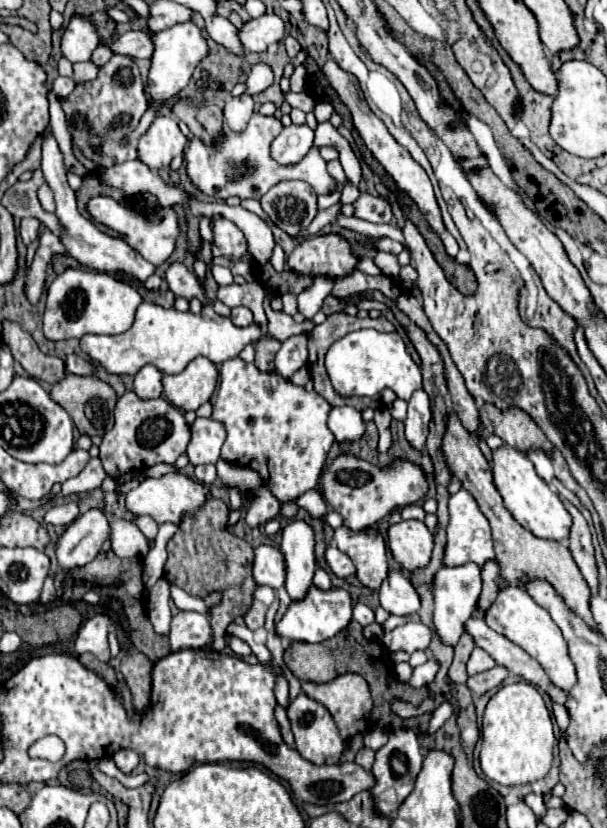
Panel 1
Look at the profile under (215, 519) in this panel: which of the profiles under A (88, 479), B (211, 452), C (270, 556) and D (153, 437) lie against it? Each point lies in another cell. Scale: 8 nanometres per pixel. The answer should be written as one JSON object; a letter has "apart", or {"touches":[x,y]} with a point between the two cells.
{"A":"apart","B":"apart","C":{"touches":[251,567]},"D":"apart"}

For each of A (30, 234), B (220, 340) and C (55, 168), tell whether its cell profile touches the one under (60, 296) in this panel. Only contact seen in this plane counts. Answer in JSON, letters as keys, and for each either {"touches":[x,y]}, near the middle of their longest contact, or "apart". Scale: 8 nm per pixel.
{"A":"apart","B":{"touches":[116,333]},"C":{"touches":[98,270]}}

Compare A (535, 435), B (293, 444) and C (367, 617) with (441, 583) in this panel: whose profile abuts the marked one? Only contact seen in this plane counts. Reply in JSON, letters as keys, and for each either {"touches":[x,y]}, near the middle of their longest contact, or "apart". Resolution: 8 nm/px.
{"A":"apart","B":"apart","C":"apart"}

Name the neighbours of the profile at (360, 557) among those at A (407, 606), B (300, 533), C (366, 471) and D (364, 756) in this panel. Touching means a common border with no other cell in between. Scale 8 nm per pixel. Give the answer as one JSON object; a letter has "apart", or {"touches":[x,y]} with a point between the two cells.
{"A":{"touches":[384,579]},"B":"apart","C":{"touches":[357,530]},"D":"apart"}

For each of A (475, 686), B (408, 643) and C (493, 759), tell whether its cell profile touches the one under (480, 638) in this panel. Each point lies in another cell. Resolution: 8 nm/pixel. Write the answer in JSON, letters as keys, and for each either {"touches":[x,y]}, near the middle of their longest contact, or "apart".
{"A":{"touches":[505,667]},"B":"apart","C":{"touches":[533,685]}}

